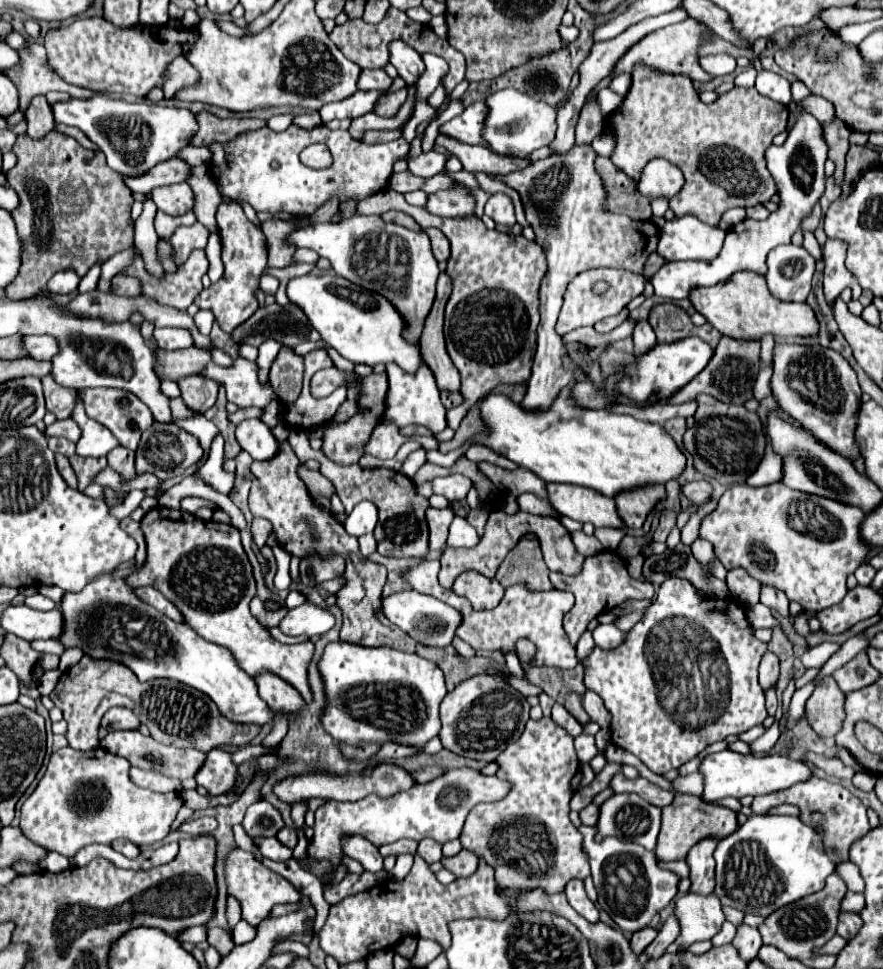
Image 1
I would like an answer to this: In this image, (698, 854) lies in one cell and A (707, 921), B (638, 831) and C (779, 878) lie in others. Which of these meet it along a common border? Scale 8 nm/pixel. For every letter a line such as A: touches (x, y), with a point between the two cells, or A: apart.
A: touches (700, 893)
B: apart
C: touches (715, 866)

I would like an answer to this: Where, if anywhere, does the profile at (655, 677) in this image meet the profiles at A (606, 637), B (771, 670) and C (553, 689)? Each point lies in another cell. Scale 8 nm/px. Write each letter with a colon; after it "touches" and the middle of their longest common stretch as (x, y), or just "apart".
A: touches (613, 648)
B: touches (757, 671)
C: touches (583, 677)

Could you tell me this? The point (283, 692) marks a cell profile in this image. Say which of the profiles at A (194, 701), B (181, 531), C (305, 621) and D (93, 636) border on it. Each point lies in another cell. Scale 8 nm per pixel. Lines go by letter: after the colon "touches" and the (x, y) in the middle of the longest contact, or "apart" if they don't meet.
A: apart
B: touches (286, 682)
C: apart
D: touches (262, 698)

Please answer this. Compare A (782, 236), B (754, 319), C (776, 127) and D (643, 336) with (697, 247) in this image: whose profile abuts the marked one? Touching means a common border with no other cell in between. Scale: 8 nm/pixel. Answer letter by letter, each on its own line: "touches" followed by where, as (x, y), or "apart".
A: touches (701, 261)
B: apart
C: touches (698, 218)
D: apart

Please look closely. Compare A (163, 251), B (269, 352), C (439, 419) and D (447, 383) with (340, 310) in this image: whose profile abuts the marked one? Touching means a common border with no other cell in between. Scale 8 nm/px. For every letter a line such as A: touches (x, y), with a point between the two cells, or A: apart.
A: apart
B: apart
C: touches (403, 368)
D: touches (420, 353)

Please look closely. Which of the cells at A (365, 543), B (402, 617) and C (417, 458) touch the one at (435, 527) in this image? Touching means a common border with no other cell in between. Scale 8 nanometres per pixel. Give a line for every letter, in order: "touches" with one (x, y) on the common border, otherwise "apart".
A: apart
B: apart
C: apart

